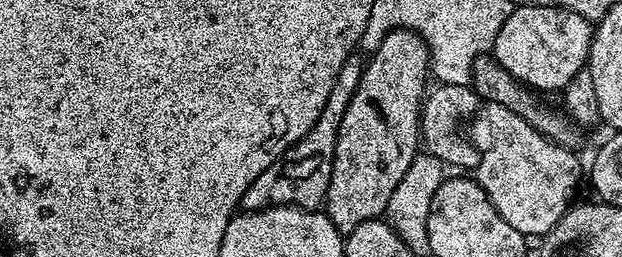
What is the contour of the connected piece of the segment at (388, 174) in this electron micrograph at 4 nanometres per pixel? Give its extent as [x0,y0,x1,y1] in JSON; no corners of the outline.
[325,30,431,236]

